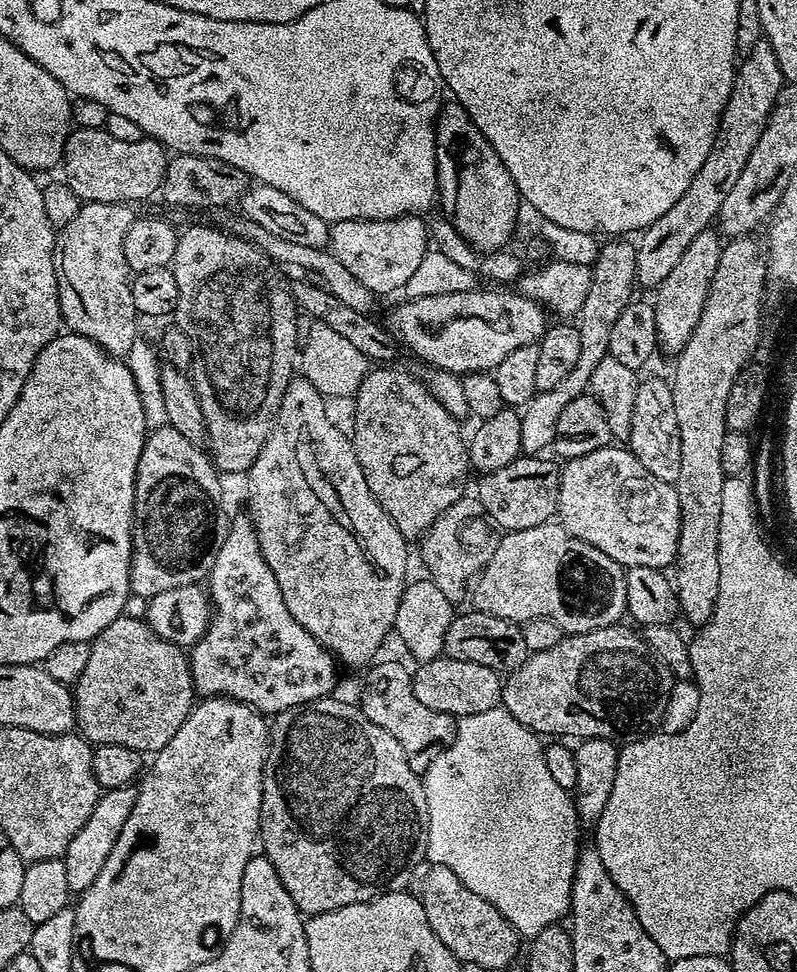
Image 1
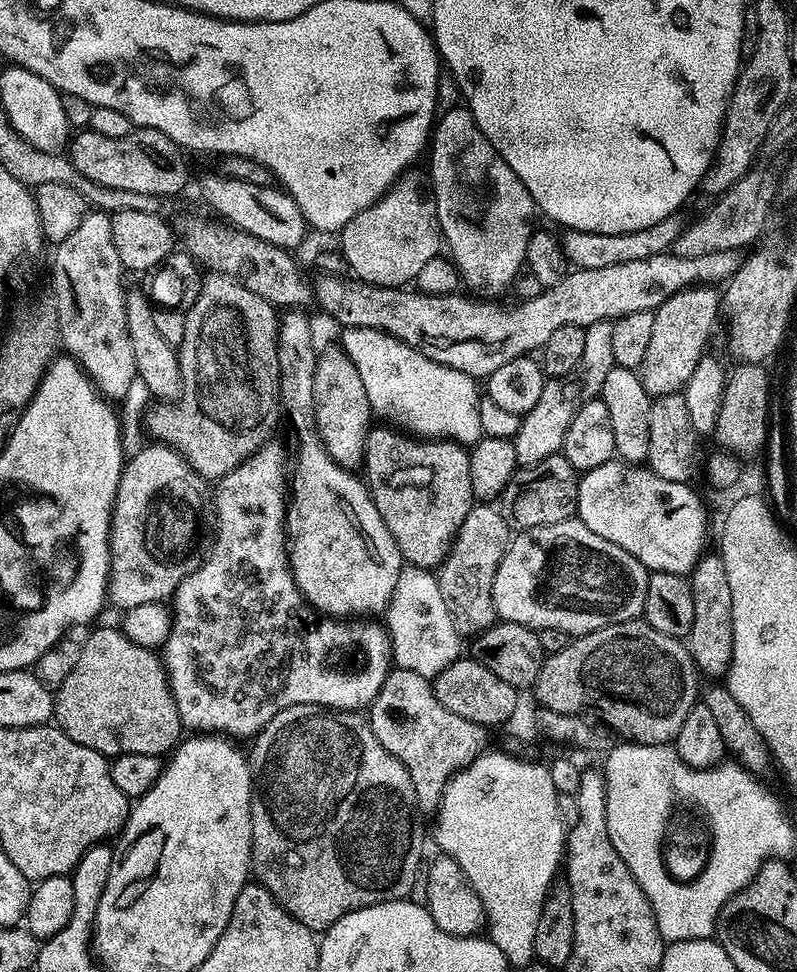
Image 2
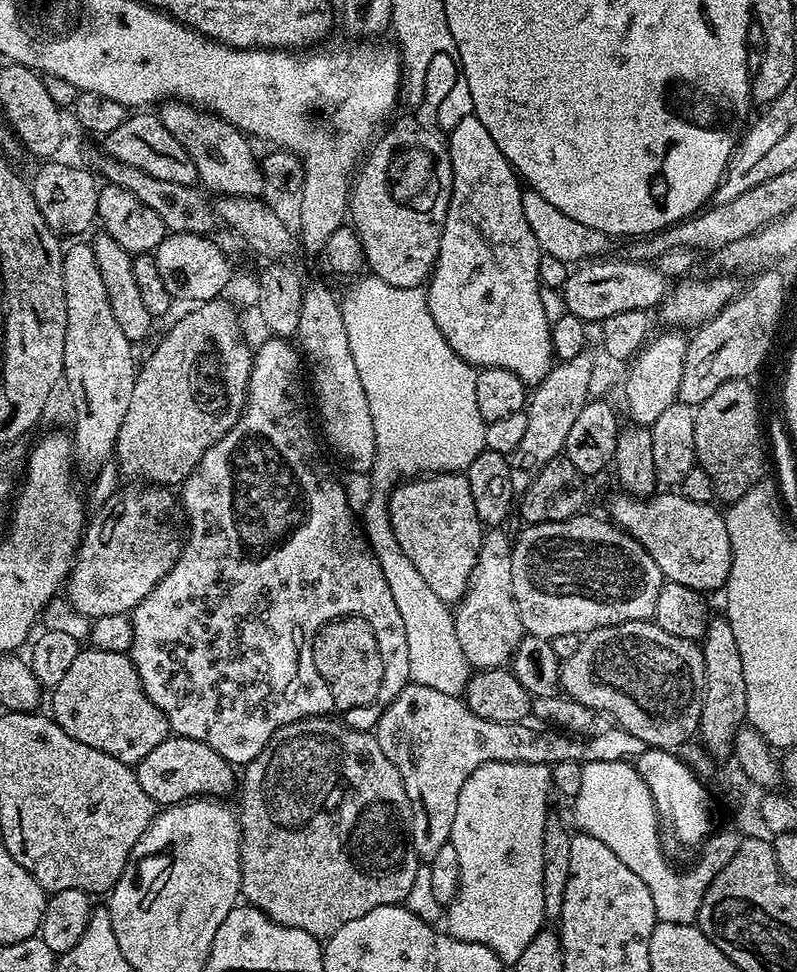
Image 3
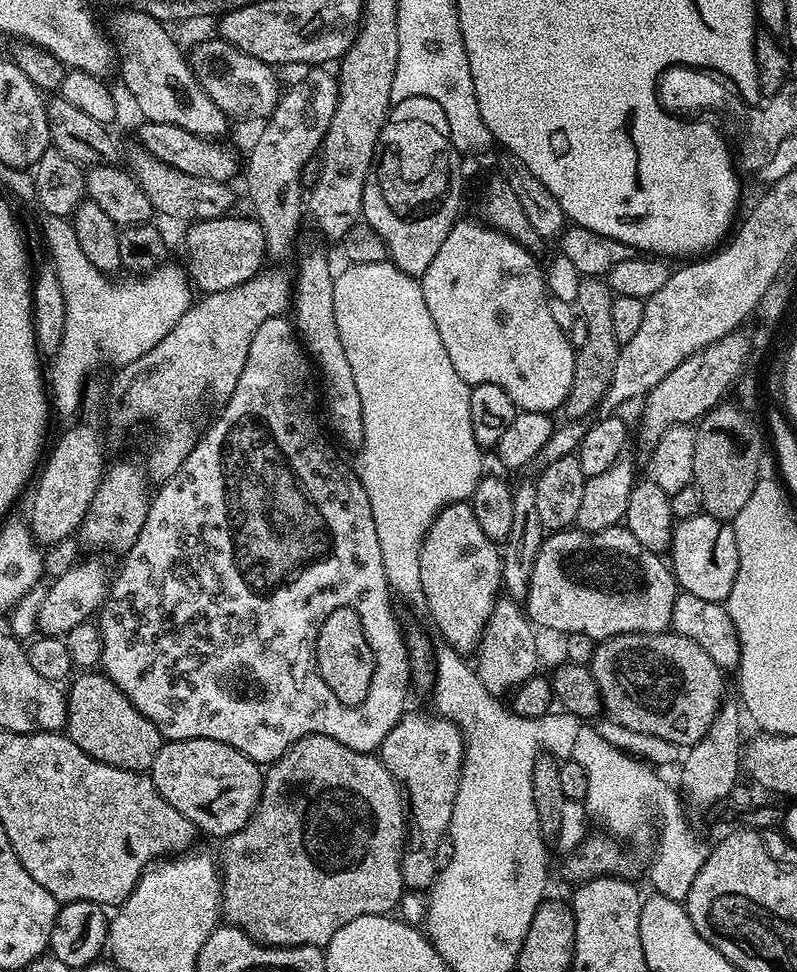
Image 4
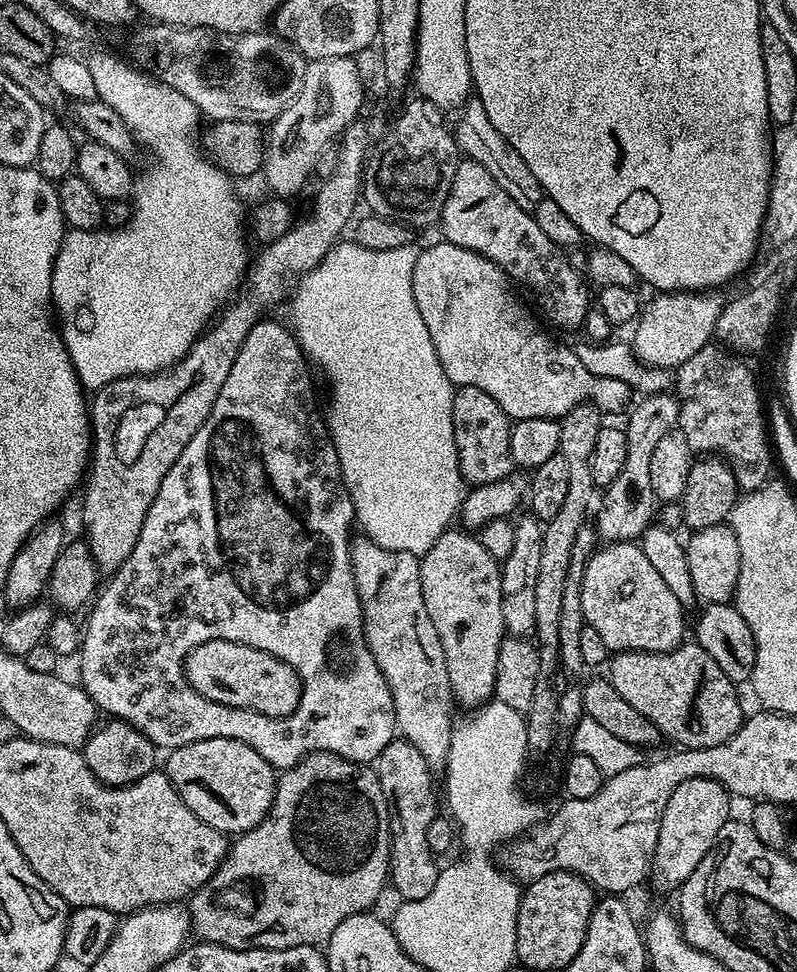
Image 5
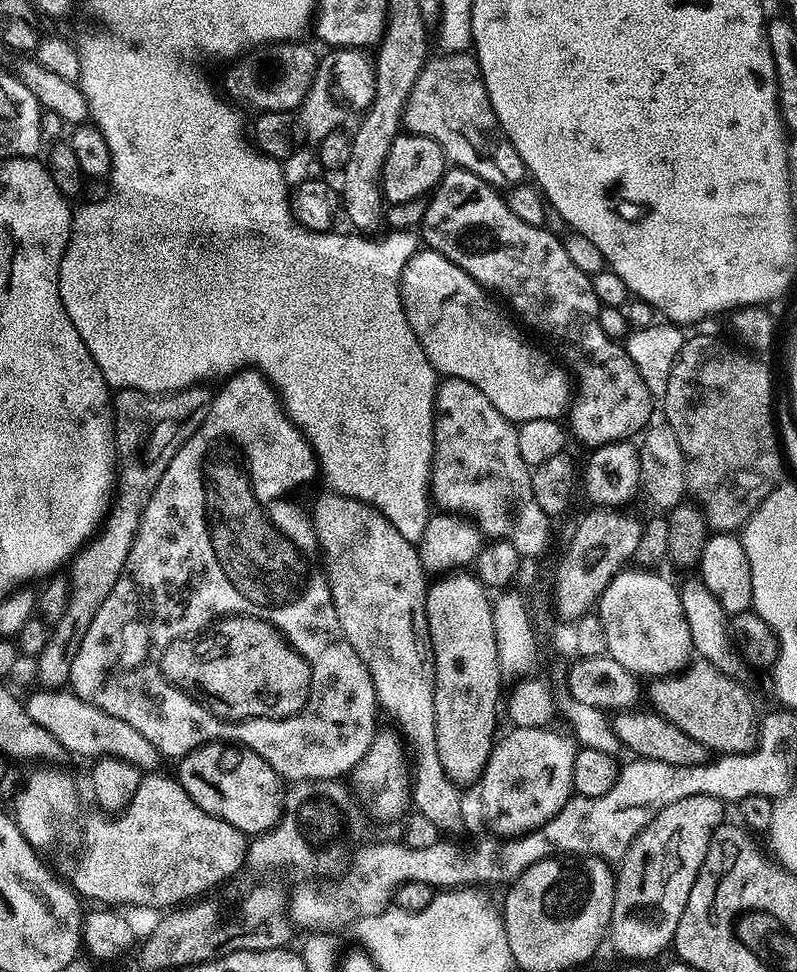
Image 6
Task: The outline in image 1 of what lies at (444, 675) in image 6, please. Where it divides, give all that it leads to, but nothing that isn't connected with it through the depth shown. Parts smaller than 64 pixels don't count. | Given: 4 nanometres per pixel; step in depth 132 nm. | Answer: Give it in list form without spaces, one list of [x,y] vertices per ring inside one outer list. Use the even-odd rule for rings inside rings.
[[[369,371],[364,377],[364,381],[354,393],[356,402],[356,417],[354,418],[354,426],[350,433],[352,441],[352,449],[358,458],[358,462],[362,466],[362,474],[366,474],[366,486],[370,486],[370,492],[374,494],[376,501],[382,506],[382,510],[386,510],[388,517],[394,522],[394,526],[398,526],[398,530],[403,534],[404,539],[412,542],[417,538],[423,537],[432,523],[444,511],[447,510],[452,503],[465,495],[464,483],[468,480],[468,472],[470,473],[470,465],[468,463],[468,440],[466,436],[460,433],[461,421],[457,417],[452,416],[447,410],[441,406],[432,395],[427,387],[424,388],[412,376],[407,376],[404,372],[375,372]]]

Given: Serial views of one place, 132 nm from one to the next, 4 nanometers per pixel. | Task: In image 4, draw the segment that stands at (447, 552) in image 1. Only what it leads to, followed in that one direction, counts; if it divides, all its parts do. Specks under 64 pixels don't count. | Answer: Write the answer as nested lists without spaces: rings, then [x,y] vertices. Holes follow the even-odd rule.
[[[508,596],[499,597],[480,635],[480,647],[474,653],[474,671],[491,696],[503,697],[537,675],[536,632],[525,609]]]

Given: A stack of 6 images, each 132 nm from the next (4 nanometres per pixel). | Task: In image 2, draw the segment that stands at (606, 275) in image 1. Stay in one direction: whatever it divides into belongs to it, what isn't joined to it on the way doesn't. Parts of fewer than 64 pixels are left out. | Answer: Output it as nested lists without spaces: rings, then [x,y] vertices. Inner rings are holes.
[[[606,320],[594,322],[584,332],[582,358],[579,358],[576,368],[565,376],[545,379],[542,394],[538,402],[534,402],[534,410],[521,416],[518,434],[511,439],[517,465],[529,468],[557,455],[564,447],[566,430],[570,430],[574,414],[578,414],[578,410],[587,400],[599,397],[602,382],[606,382],[606,374],[610,374],[610,370],[616,367],[611,323]]]

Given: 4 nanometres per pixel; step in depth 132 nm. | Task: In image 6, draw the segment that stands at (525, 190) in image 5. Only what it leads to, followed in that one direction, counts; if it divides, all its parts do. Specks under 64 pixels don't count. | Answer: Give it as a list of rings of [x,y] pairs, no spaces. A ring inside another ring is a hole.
[[[464,50],[440,55],[444,56],[429,59],[418,74],[405,102],[403,127],[409,133],[434,138],[455,167],[478,174],[497,190],[521,183],[526,176],[524,163],[490,106],[490,94],[486,94],[475,55]]]

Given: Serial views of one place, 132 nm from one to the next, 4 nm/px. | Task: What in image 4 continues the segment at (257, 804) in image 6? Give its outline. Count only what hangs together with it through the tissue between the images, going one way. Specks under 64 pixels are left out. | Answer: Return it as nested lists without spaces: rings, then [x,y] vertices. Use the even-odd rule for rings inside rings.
[[[210,738],[161,743],[150,775],[158,794],[162,794],[178,814],[186,814],[201,833],[209,832],[219,838],[232,836],[246,826],[258,806],[264,785],[261,765],[234,746]]]

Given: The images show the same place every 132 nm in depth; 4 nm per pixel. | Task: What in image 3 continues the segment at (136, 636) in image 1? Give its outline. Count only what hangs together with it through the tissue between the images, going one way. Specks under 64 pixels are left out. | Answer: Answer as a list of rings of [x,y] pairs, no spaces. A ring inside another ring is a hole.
[[[85,647],[78,654],[78,658],[74,658],[70,670],[66,670],[62,682],[58,682],[55,688],[51,689],[50,696],[52,696],[50,715],[57,726],[66,730],[66,734],[70,734],[70,738],[94,750],[102,750],[102,754],[110,754],[110,758],[118,758],[118,762],[129,766],[140,764],[142,758],[150,754],[150,750],[162,746],[162,742],[170,735],[166,714],[162,714],[162,710],[158,710],[154,702],[150,702],[146,690],[142,690],[138,670],[128,652]]]

